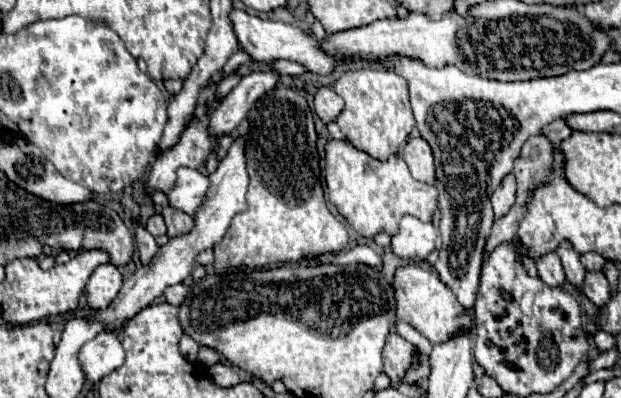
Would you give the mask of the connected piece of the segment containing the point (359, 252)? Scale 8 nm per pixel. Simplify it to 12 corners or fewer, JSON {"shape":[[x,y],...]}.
{"shape":[[368,246],[338,254],[326,252],[316,264],[368,264],[380,266],[380,256]]}

